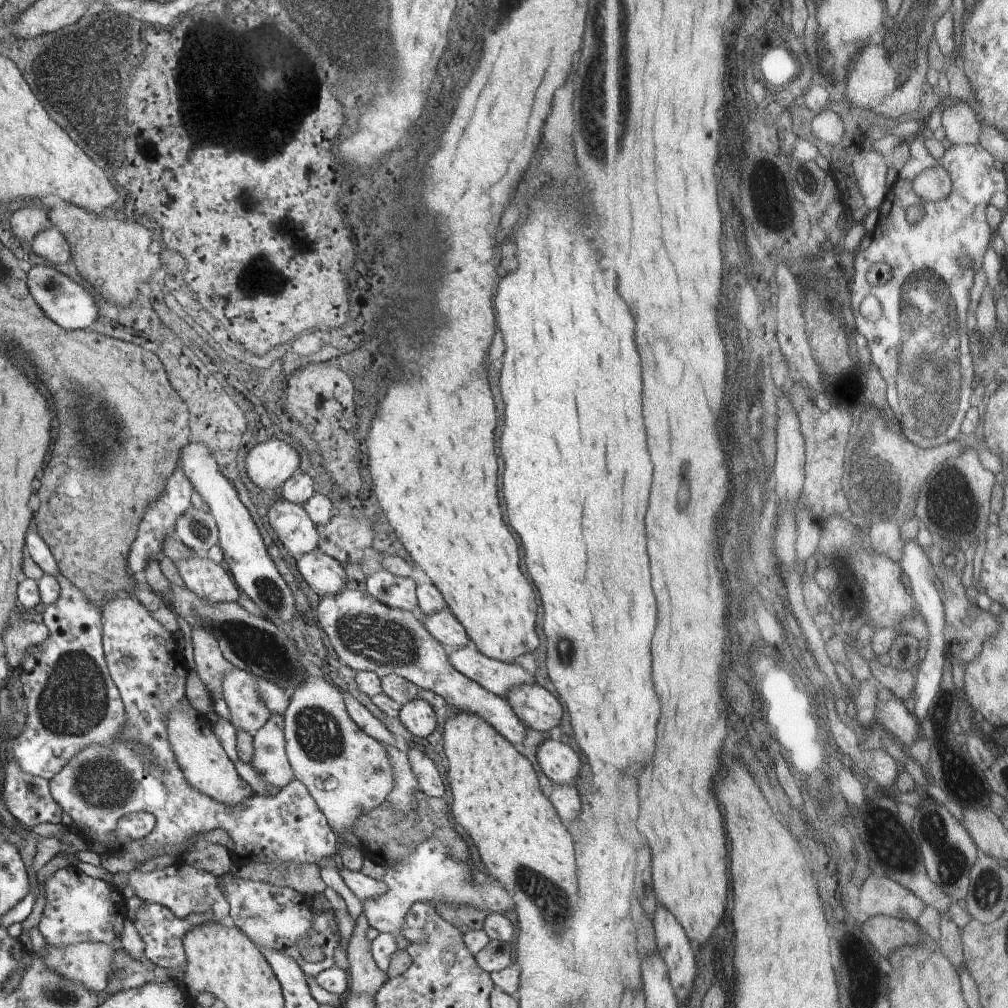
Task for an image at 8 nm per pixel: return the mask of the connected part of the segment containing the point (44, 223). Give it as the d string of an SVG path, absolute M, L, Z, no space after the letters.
M33 203L32 206L23 206L20 210L16 210L12 214L10 224L12 224L12 232L14 232L16 238L30 240L30 243L40 232L54 226L49 220L49 215Z

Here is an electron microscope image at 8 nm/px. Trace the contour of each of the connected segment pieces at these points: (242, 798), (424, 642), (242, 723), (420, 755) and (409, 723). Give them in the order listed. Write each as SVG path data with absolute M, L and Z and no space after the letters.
M188 702L185 709L173 709L167 716L167 738L184 779L195 790L228 807L238 807L253 796L253 789L237 774L234 762L213 732L213 723Z
M348 588L320 598L316 618L334 648L339 661L357 671L371 671L380 679L396 674L419 689L428 689L439 694L454 708L468 714L480 716L484 722L501 734L516 752L523 754L540 774L537 754L530 754L524 745L526 726L512 710L507 700L482 688L477 682L460 674L449 662L446 652L424 628L422 621L412 612L386 606L377 598Z
M242 669L228 671L223 677L223 699L230 709L230 723L236 730L254 734L271 718L257 694L254 675Z
M409 749L409 762L419 783L420 794L429 797L441 797L446 794L446 786L434 761L419 749Z
M415 699L402 705L399 718L404 727L416 737L430 736L438 726L434 708L424 699Z

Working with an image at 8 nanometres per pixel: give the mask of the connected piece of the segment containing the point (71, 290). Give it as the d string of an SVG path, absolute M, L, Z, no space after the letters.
M42 263L31 267L27 275L27 287L42 309L42 312L54 324L64 328L64 330L90 330L92 322L98 318L98 304L94 300L94 292L84 284L74 284L67 276L60 274L50 264Z

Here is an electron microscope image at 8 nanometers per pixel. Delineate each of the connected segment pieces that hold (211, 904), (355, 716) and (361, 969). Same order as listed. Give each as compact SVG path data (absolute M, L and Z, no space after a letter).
M182 858L175 865L154 872L139 872L137 869L125 874L125 884L143 902L157 903L168 908L178 919L199 913L216 922L229 922L229 903L219 888L219 878L211 873L189 866Z
M343 691L343 700L347 714L365 734L368 734L371 738L374 738L382 744L395 744L393 734L387 730L386 726L378 718L374 718L368 711L368 708L362 706L356 698L353 698L345 691Z
M362 913L353 929L348 944L348 961L350 961L349 980L351 995L367 995L374 999L389 977L375 964L371 955L371 942L366 939L366 932L371 927Z

